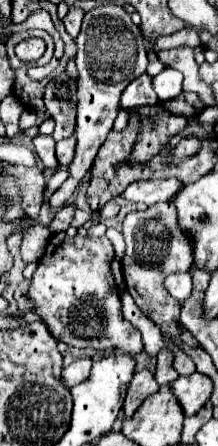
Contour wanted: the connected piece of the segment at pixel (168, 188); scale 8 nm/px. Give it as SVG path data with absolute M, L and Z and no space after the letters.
M140 180L140 182L132 182L122 194L120 198L128 200L128 202L144 202L148 206L158 204L158 202L166 202L168 198L172 198L172 194L176 194L182 188L182 184L178 180Z

